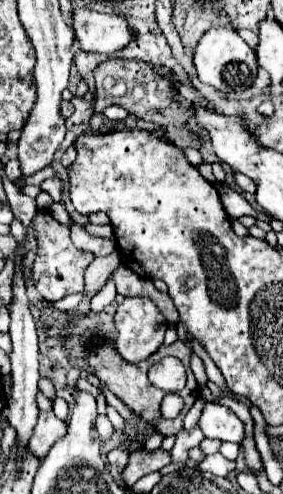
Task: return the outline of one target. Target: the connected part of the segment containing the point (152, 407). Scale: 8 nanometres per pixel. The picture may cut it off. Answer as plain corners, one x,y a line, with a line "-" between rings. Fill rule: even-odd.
96,334
96,336
92,336
92,342
90,342
88,354
86,354
86,358
84,358
84,364
88,366
88,370
92,370
92,374
98,378
98,382
100,382
104,388
108,388
116,398
120,398
124,404
128,404
136,414
140,414
140,416
144,418
144,422
152,424
152,426
156,428
156,432
160,432
160,434
164,434
164,436
174,436
174,434
178,434
178,432
182,430
182,420
184,420
184,416
186,416
188,406
192,406
192,404
196,402
196,398
198,398
198,382
196,382
196,378
194,378
194,374
190,368
190,352
192,352
192,350
190,350
184,342
174,342
174,344
170,344
170,346
162,344
150,358
146,358
146,360
142,360
142,362
136,362
136,364
130,364
130,362
126,362
126,360
118,354
118,350
116,350
116,346
114,346
112,340
108,340
108,338
102,336
102,334
-
164,356
176,356
185,366
187,373
186,386
184,386
184,390
180,392
180,396
184,398
184,408
182,408
182,412
180,412
174,420
162,418
162,414
160,414
160,404
162,404
162,398
166,396
166,392
154,388
154,386
150,384
148,376
146,376
148,368
150,368
154,362
162,360

